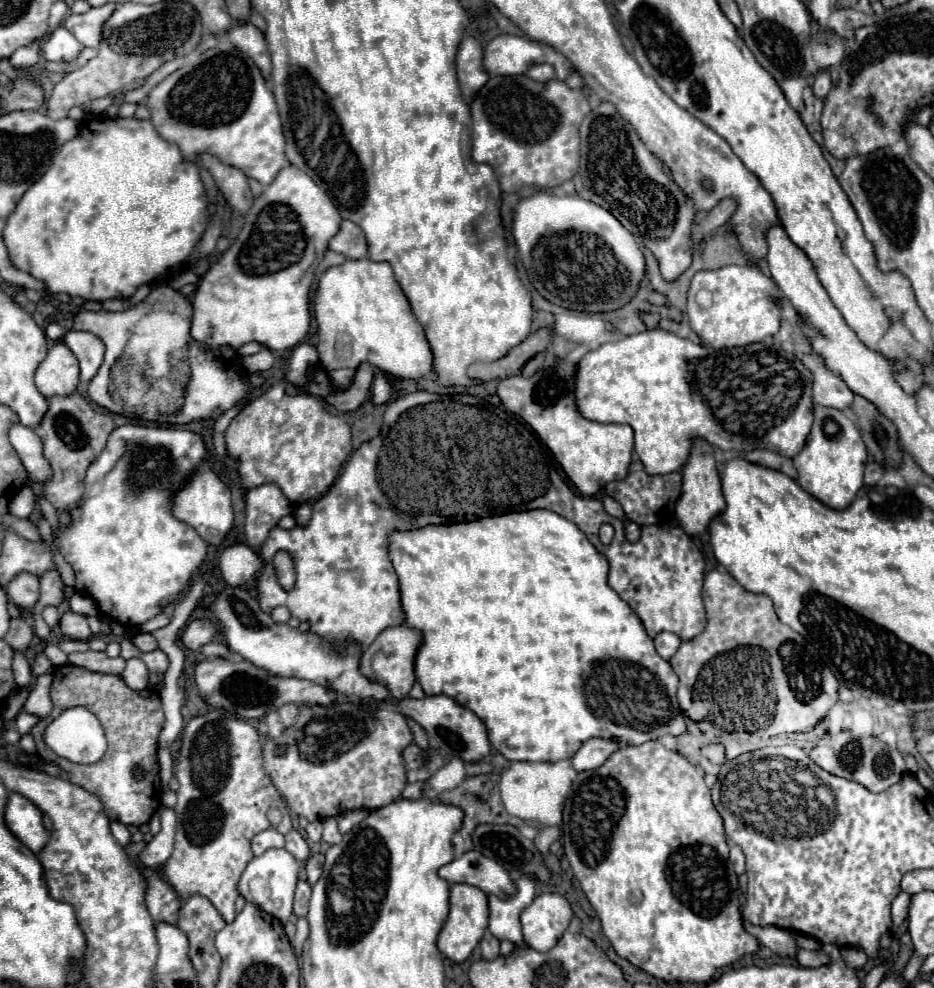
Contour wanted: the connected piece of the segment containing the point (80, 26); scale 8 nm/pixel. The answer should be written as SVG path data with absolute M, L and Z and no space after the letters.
M105 4L101 8L91 8L85 14L71 14L63 26L73 32L73 36L83 44L83 46L99 46L101 42L101 30L103 24L111 18L115 12L117 4Z

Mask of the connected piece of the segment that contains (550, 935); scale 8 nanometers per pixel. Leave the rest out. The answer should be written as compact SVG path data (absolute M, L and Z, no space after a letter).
M541 894L521 914L525 944L537 952L551 950L573 918L571 904L561 894Z

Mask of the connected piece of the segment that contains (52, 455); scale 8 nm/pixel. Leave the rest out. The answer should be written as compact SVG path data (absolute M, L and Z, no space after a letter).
M79 392L69 396L51 396L49 410L43 422L35 428L35 434L43 442L45 458L53 468L53 480L43 486L45 498L55 506L61 526L71 524L69 512L77 508L77 502L83 496L83 478L89 464L103 452L109 434L115 430L111 414L95 410Z

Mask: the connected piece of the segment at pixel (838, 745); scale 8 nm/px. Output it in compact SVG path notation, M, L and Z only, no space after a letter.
M839 732L819 742L819 746L809 752L809 756L815 764L819 764L829 774L859 782L861 786L865 786L869 792L875 794L887 790L905 776L905 760L899 754L899 750L885 750L885 744L881 744L873 736L855 738L851 732Z

